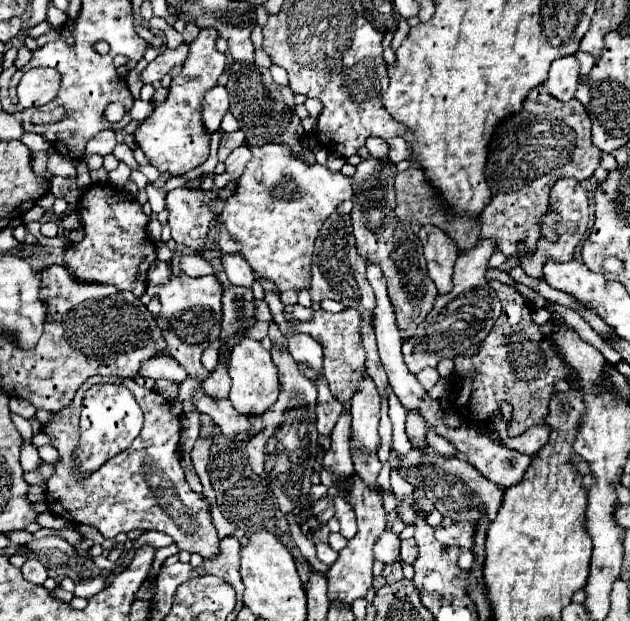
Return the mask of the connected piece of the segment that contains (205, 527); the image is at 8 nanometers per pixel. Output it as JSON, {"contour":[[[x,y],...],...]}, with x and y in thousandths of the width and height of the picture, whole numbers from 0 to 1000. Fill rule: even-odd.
{"contour":[[[144,605],[138,609],[116,647],[87,667],[81,680],[68,686],[75,699],[84,702],[87,718],[94,721],[97,741],[87,750],[87,763],[75,776],[75,818],[119,844],[148,844],[167,866],[179,866],[189,857],[208,853],[256,853],[268,860],[287,886],[313,889],[322,899],[335,899],[344,892],[344,853],[332,828],[332,808],[319,805],[294,773],[287,744],[284,744],[284,705],[287,705],[287,673],[275,667],[271,647],[249,634],[246,628],[230,628],[214,618],[211,609],[186,609],[186,605]],[[176,615],[176,618],[202,618],[211,628],[217,651],[230,667],[230,683],[224,699],[211,709],[211,715],[167,744],[157,757],[135,763],[119,763],[119,738],[116,725],[125,715],[125,663],[132,631],[144,618]]]}

